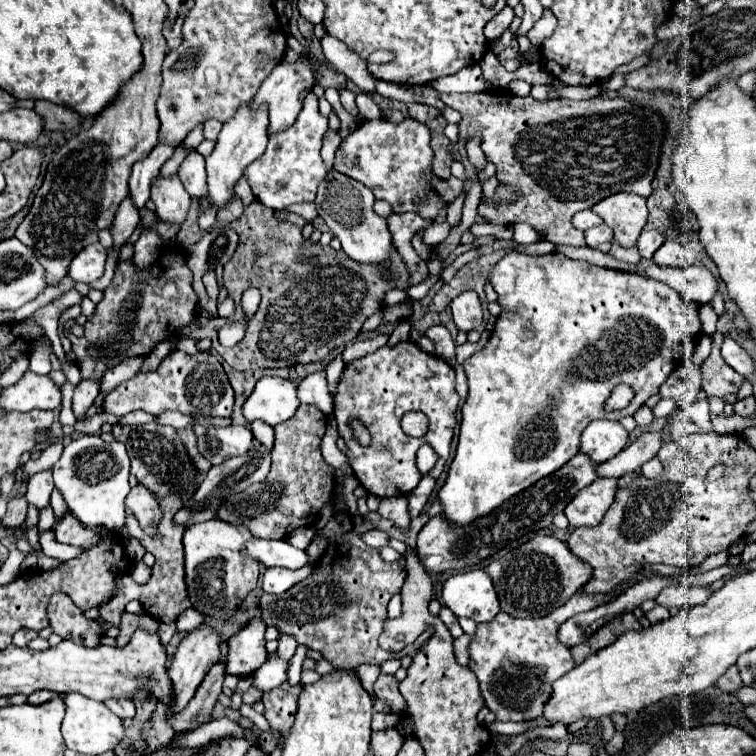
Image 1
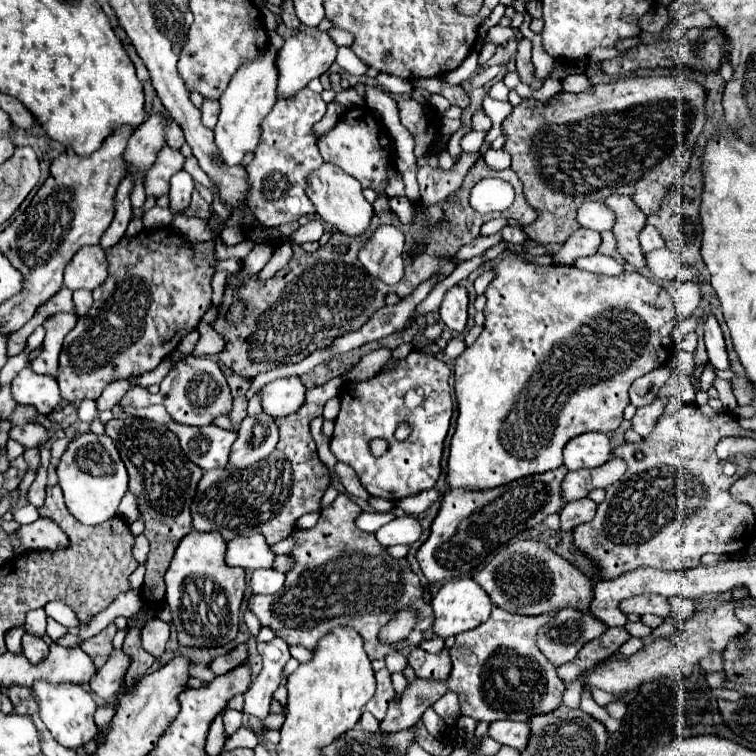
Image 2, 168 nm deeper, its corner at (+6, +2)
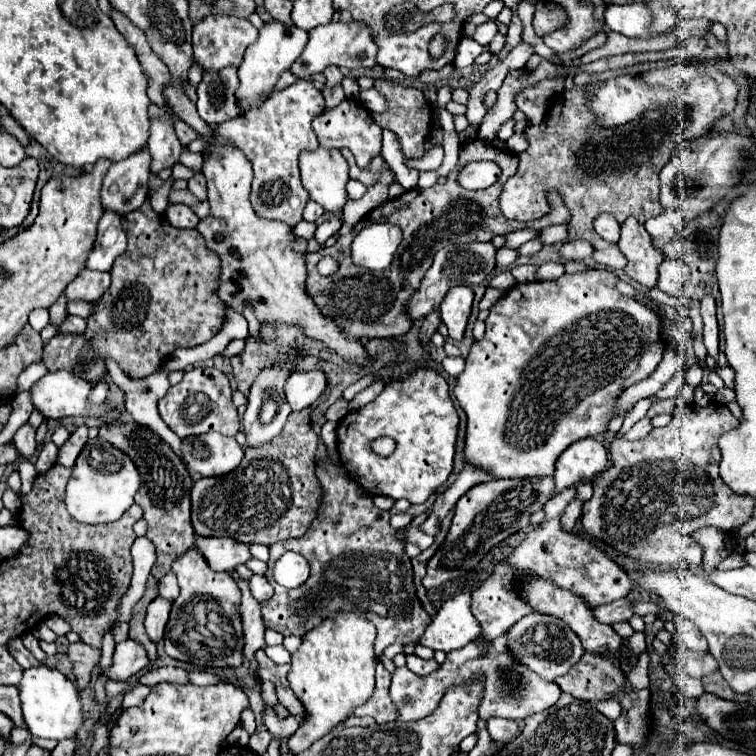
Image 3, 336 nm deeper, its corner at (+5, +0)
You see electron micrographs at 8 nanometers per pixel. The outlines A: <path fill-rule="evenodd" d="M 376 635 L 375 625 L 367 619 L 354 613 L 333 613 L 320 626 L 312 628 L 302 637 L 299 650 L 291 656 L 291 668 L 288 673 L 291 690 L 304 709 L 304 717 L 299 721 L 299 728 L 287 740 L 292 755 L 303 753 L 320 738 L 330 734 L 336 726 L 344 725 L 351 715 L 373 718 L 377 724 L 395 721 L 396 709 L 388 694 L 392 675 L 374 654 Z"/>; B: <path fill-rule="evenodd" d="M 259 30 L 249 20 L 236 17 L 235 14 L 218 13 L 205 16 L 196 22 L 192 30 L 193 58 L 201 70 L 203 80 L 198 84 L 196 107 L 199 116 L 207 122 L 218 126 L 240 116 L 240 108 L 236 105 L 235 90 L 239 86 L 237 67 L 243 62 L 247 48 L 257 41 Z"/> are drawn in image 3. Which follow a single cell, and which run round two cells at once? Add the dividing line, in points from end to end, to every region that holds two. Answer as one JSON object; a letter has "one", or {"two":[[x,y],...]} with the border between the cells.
{"A":{"two":[[378,661],[375,667],[373,691],[368,699],[353,712],[354,714]]},"B":{"two":[[236,68],[228,66],[220,72],[204,73]]}}

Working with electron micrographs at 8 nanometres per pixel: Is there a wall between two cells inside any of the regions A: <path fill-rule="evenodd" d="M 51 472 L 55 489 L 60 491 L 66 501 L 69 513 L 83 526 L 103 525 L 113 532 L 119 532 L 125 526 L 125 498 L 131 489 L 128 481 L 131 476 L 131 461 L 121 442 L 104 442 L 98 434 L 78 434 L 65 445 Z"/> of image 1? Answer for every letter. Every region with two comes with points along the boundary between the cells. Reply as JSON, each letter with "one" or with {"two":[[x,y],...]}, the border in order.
{"A":"one"}

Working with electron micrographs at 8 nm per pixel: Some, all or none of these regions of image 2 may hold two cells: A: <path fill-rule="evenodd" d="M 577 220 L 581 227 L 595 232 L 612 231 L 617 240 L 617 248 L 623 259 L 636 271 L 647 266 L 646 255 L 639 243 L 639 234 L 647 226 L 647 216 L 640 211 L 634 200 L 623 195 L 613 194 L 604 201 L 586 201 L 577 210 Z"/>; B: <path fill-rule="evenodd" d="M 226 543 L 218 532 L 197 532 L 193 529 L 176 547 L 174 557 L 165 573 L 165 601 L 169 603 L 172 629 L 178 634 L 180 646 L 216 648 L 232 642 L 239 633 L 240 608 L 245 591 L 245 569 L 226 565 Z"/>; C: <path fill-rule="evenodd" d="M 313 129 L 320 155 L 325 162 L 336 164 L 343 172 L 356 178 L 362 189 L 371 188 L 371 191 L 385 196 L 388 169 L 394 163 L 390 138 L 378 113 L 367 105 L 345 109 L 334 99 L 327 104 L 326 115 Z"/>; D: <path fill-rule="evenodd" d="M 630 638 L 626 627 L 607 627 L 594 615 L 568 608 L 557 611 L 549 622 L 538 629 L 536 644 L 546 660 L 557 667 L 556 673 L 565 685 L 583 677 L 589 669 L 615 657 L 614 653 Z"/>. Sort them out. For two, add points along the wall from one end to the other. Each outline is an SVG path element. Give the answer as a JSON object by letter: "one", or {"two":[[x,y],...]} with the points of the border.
{"A":{"two":[[602,202],[614,213],[614,222],[611,230]]},"B":"one","C":{"two":[[345,109],[336,123],[317,139]]},"D":{"two":[[607,628],[588,641],[567,663],[557,667]]}}

